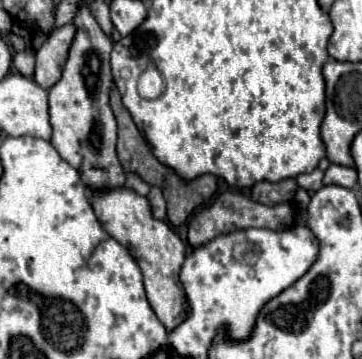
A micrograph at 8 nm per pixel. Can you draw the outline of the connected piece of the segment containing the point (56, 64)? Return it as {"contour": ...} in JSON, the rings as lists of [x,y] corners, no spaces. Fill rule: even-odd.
{"contour":[[[64,25],[54,29],[54,33],[48,37],[48,41],[36,51],[36,69],[34,69],[34,81],[42,85],[44,89],[50,89],[56,85],[62,77],[62,67],[68,57],[68,47],[74,37],[74,25]]]}

